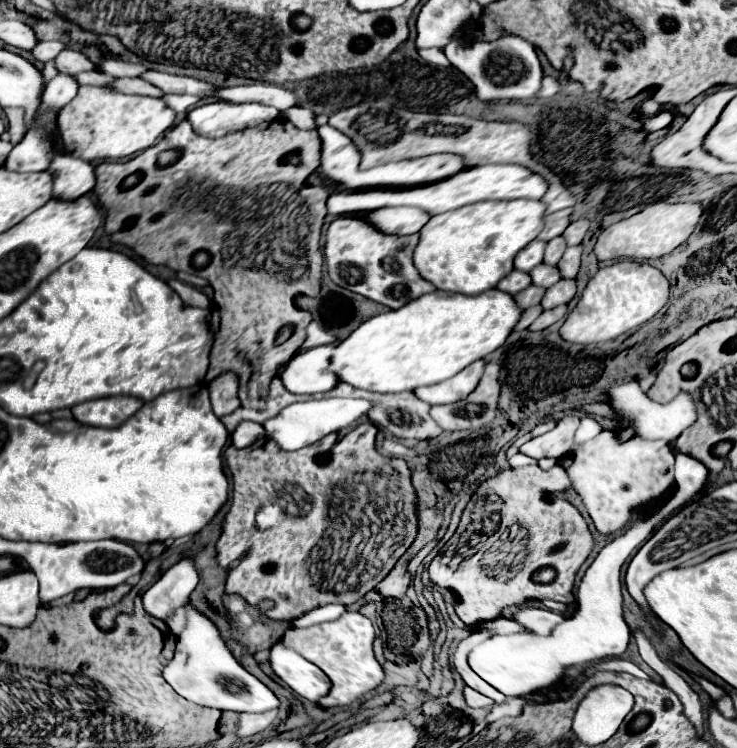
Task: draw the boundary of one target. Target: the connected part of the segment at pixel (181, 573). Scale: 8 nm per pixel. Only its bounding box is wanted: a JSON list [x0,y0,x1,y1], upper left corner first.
[141,559,199,621]

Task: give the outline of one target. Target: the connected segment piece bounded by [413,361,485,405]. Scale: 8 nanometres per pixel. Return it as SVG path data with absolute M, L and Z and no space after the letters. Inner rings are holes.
M483 361L471 363L469 367L459 371L459 375L453 375L451 379L445 379L429 387L419 387L413 393L417 395L417 399L429 405L443 405L443 403L455 403L459 399L465 399L465 395L469 395L477 385L483 365L485 365Z

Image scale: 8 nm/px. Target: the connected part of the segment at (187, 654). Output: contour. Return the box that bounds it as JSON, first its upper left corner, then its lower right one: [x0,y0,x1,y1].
[163,605,279,713]

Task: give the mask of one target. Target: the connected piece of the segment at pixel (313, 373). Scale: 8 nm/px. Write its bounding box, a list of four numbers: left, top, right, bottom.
[277,345,337,393]

